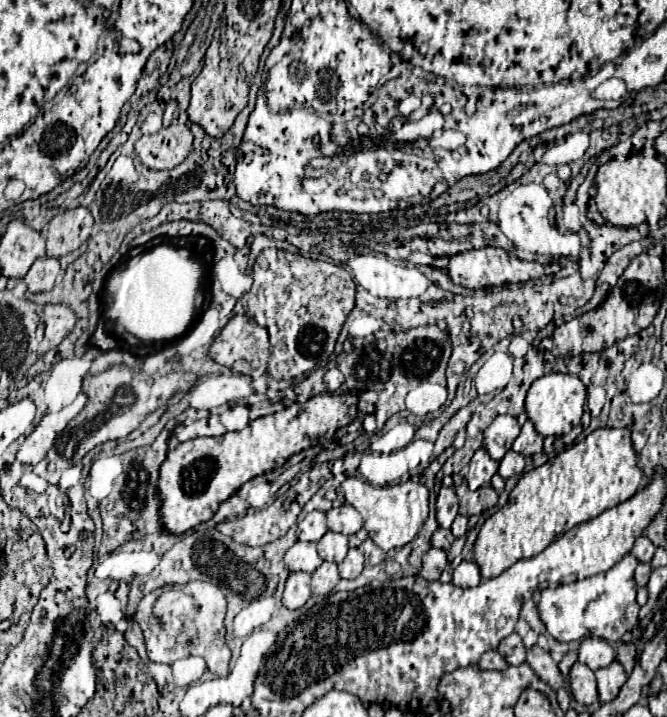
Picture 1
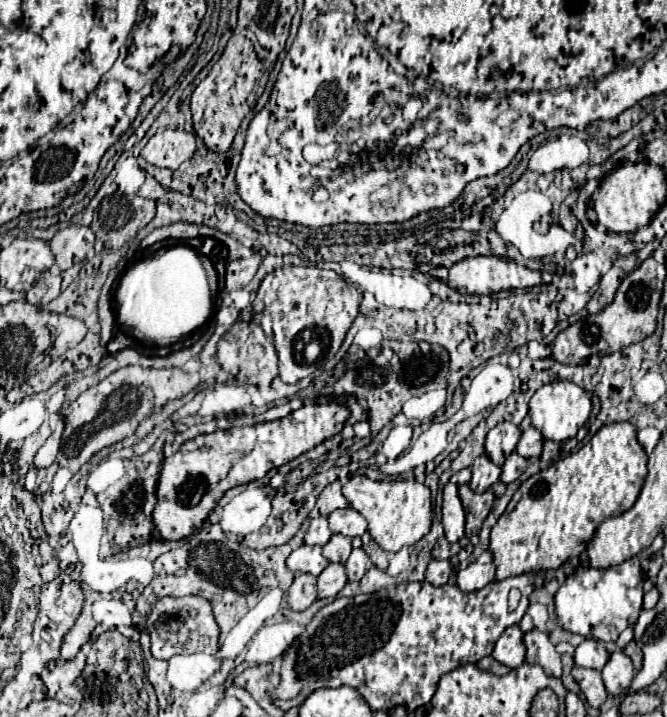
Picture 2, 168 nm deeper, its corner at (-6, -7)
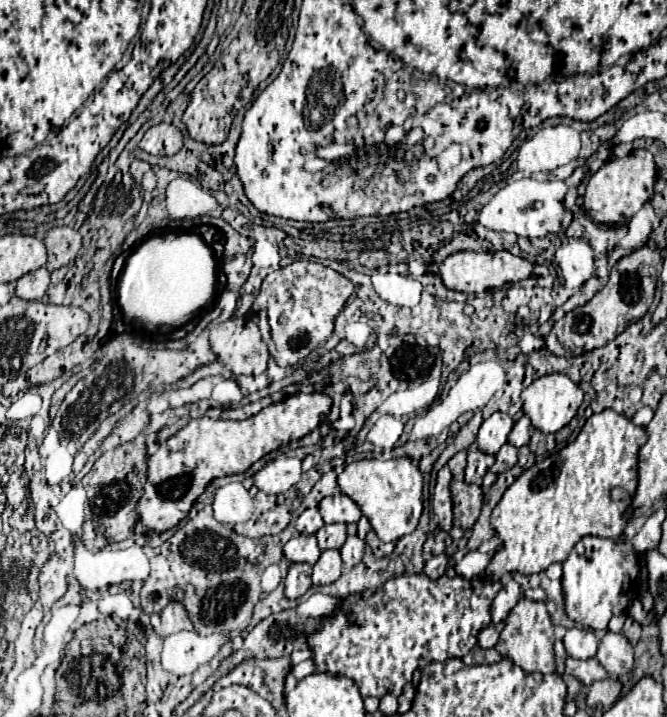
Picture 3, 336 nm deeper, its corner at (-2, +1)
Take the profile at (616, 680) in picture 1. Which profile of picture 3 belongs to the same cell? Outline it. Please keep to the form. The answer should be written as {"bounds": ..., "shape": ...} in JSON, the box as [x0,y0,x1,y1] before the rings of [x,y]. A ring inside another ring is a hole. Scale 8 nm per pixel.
{"bounds":[596,632,634,676],"shape":[[[606,632],[606,636],[598,644],[596,660],[608,670],[610,676],[624,676],[630,672],[634,662],[634,650],[624,634]]]}

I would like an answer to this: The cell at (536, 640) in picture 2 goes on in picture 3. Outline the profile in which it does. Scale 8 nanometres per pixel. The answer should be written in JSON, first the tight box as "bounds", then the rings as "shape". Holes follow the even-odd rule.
{"bounds":[496,598,556,674],"shape":[[[520,598],[518,604],[510,610],[510,614],[504,618],[504,630],[500,632],[500,640],[496,644],[496,650],[502,658],[510,658],[516,666],[524,670],[524,674],[552,674],[556,670],[554,666],[554,630],[552,620],[546,610],[546,602],[536,602],[530,598]]]}

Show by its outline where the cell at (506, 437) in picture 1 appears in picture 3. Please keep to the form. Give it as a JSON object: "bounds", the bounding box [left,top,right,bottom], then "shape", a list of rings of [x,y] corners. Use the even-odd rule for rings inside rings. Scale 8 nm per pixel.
{"bounds":[478,412,514,454],"shape":[[[494,412],[488,420],[482,422],[478,432],[478,446],[486,454],[496,454],[502,444],[506,444],[506,438],[514,426],[514,420],[504,412]]]}

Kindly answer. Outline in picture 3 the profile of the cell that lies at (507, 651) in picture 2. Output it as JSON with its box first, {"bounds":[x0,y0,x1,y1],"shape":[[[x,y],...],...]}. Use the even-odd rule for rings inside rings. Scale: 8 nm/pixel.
{"bounds":[476,622,502,648],"shape":[[[500,622],[500,624],[490,624],[490,626],[482,628],[482,630],[476,634],[478,646],[480,646],[480,648],[494,648],[496,642],[498,642],[500,632],[502,632],[502,622]]]}

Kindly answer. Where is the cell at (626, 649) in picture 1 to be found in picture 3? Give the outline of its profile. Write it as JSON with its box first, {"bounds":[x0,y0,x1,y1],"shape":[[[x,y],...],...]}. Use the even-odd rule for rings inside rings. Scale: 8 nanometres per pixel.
{"bounds":[622,614,640,646],"shape":[[[626,614],[626,622],[624,622],[624,628],[622,628],[622,634],[630,640],[632,646],[636,646],[638,638],[640,638],[640,624],[630,614]]]}

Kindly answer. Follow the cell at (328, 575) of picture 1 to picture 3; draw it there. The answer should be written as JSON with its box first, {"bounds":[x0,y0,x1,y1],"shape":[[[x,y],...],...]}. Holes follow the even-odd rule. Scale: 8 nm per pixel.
{"bounds":[312,550,342,586],"shape":[[[324,550],[320,560],[314,564],[312,572],[312,584],[322,586],[322,584],[332,584],[338,580],[342,574],[342,560],[338,550]]]}

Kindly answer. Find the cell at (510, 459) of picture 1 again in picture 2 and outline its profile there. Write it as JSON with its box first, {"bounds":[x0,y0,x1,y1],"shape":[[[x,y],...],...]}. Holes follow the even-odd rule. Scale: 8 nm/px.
{"bounds":[500,452,528,484],"shape":[[[512,452],[512,454],[508,456],[508,460],[504,462],[504,466],[502,466],[502,476],[500,476],[500,480],[502,480],[504,484],[514,482],[514,480],[526,470],[526,466],[528,466],[528,462],[526,462],[522,456],[518,456],[516,452]]]}

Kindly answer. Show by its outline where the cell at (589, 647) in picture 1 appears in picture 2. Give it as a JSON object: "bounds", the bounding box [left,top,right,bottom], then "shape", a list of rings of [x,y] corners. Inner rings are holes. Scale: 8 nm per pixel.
{"bounds":[574,638,610,670],"shape":[[[586,638],[574,654],[574,660],[578,666],[582,668],[594,668],[594,670],[602,670],[606,666],[606,662],[610,660],[610,652],[604,648],[604,644],[600,640],[594,638]]]}

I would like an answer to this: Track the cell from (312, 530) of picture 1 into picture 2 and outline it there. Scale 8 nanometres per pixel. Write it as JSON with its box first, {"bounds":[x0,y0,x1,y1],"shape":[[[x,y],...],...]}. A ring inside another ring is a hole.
{"bounds":[304,516,332,546],"shape":[[[324,516],[320,518],[312,518],[310,520],[310,526],[308,526],[308,532],[304,536],[304,544],[308,546],[324,546],[328,540],[330,540],[332,532],[328,528],[328,520]]]}

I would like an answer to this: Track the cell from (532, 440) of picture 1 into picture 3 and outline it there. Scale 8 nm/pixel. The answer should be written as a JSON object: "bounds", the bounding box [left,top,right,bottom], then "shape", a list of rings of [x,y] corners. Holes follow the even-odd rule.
{"bounds":[508,416,534,448],"shape":[[[522,416],[522,418],[514,424],[514,428],[512,428],[510,436],[508,436],[508,442],[510,442],[512,446],[520,448],[520,446],[524,446],[524,444],[530,442],[532,432],[534,432],[534,428],[532,428],[532,424],[530,424],[530,418],[528,418],[528,416]]]}

